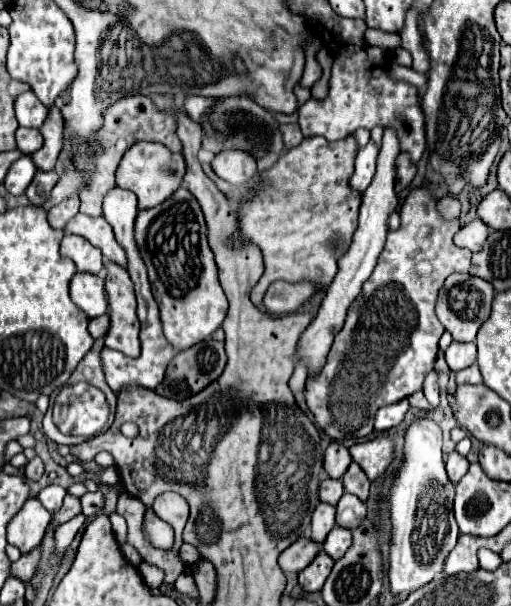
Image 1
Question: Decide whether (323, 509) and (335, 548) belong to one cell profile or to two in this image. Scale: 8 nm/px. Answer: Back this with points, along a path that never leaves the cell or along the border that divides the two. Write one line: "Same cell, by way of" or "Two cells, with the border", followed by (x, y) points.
Two cells, with the border (323, 544), (326, 540), (326, 537), (328, 536), (328, 533), (330, 533), (330, 531), (332, 531), (332, 529), (335, 526), (337, 526)

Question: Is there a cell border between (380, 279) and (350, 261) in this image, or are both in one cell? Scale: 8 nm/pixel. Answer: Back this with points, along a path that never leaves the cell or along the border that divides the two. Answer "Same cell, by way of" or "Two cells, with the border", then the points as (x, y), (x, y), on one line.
Two cells, with the border (333, 344), (336, 335), (344, 327), (349, 308), (360, 296), (364, 283), (374, 272), (378, 259), (384, 250), (388, 233), (391, 230)

